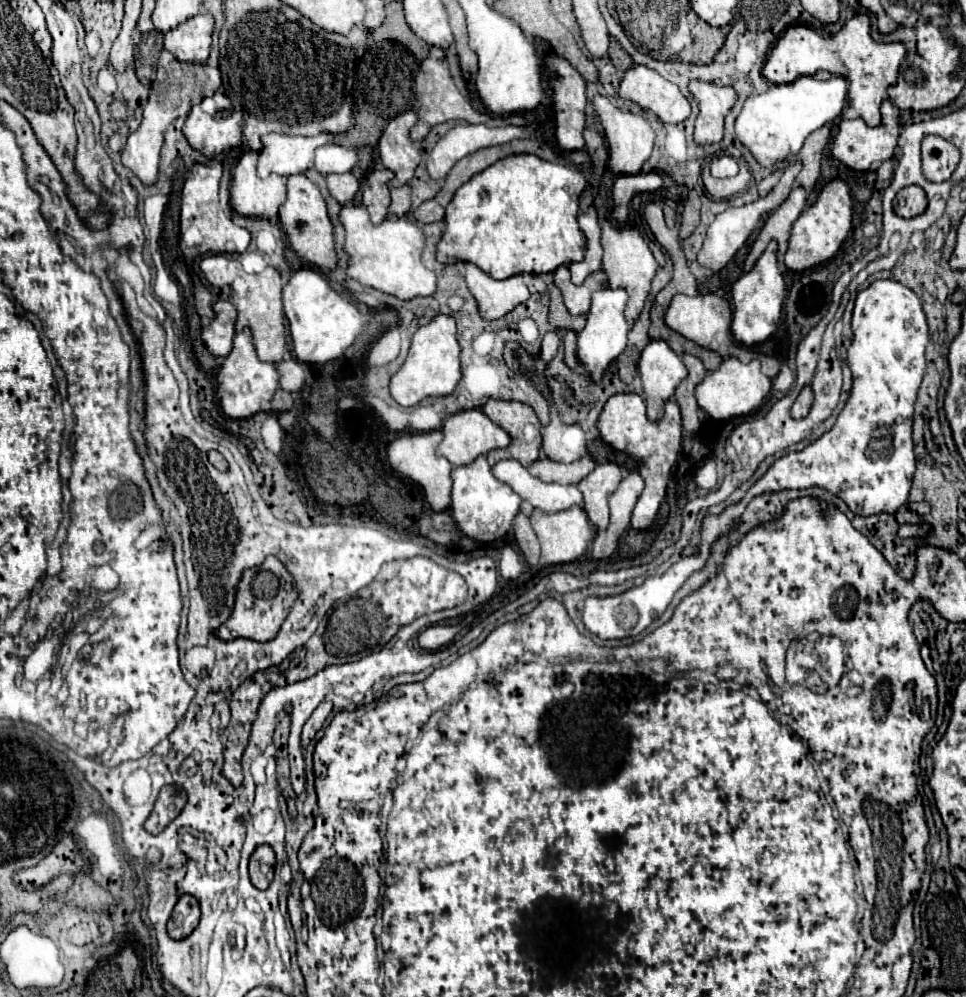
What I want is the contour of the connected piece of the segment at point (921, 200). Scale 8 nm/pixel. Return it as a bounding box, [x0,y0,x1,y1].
[894,186,928,218]

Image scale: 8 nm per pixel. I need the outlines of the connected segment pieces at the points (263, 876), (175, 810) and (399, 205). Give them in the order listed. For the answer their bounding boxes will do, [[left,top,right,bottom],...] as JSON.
[[250,844,274,890],[146,784,186,834],[388,186,410,218]]

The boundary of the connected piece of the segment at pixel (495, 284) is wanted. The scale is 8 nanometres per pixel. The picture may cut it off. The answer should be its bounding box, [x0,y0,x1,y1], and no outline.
[464,262,530,320]

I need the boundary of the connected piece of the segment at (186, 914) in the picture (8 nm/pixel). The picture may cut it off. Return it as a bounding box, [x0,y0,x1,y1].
[168,894,200,940]

